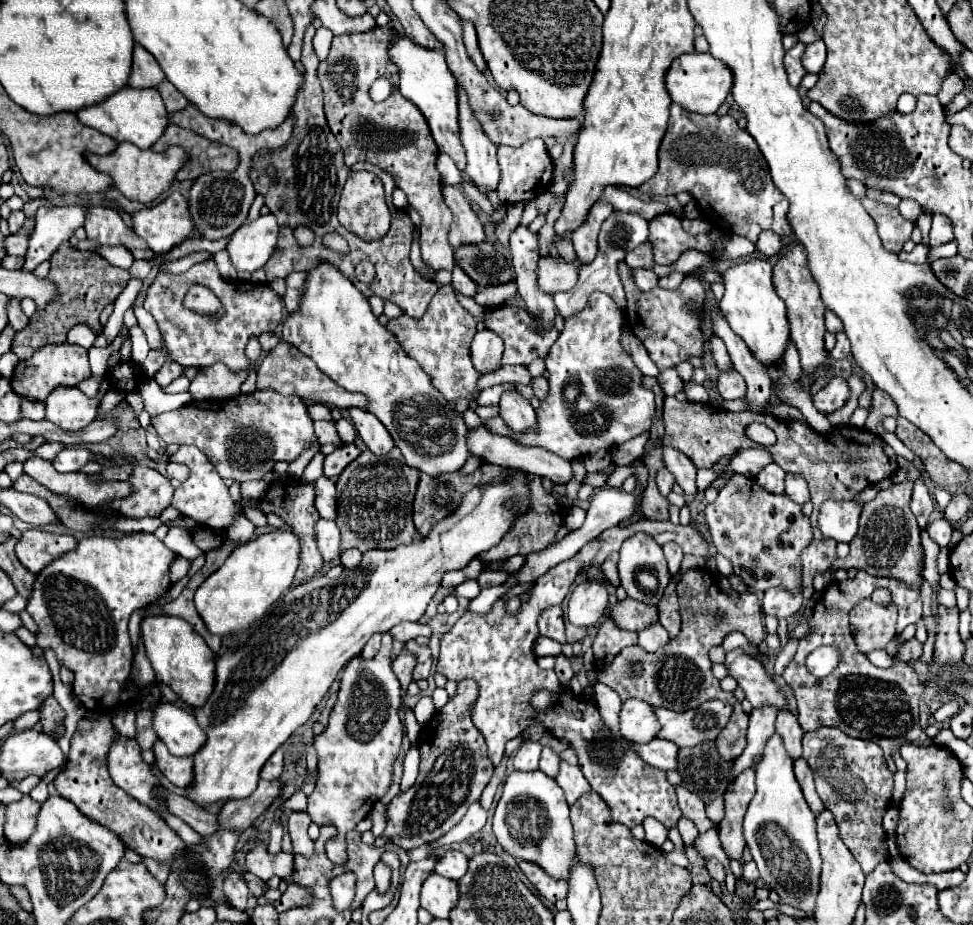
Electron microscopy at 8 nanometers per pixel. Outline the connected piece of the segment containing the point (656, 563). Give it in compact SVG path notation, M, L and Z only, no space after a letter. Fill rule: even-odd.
M637 533L623 543L623 547L619 549L617 571L619 571L621 587L627 591L627 595L631 599L637 599L637 601L643 601L649 605L659 603L659 599L663 597L663 591L671 579L663 549L653 539L649 539L649 535L645 535L645 533ZM639 571L655 573L655 577L659 579L657 593L649 595L637 585L635 575Z

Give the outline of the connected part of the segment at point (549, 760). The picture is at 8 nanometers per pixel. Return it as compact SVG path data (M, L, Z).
M549 747L543 749L539 769L541 769L545 775L549 775L549 777L555 779L555 775L559 773L559 757L557 757L557 753L555 753L553 749L549 749Z

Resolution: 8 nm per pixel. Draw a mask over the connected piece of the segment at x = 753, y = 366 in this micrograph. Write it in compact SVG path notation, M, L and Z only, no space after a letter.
M719 309L713 311L713 329L715 335L719 335L731 355L731 361L735 365L735 369L743 375L743 379L747 381L747 397L751 403L751 411L755 413L763 413L763 407L769 403L771 399L771 379L767 375L769 367L765 367L763 363L757 363L755 357L751 355L751 351L745 347L743 339L739 339L731 327L727 325L725 317L719 313Z

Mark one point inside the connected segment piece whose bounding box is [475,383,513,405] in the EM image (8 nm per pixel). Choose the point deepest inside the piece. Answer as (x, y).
(490, 396)

